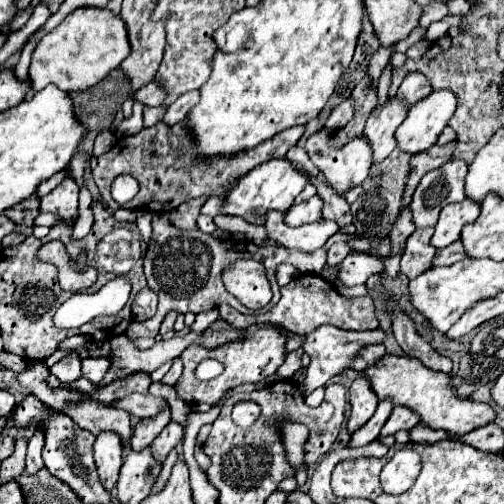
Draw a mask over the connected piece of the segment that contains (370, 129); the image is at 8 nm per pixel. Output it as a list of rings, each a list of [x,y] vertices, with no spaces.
[[[387,96],[383,106],[377,106],[367,124],[365,124],[365,134],[371,138],[371,146],[375,148],[375,162],[385,160],[393,148],[397,146],[395,132],[405,120],[407,114],[407,102],[399,100],[397,96]]]

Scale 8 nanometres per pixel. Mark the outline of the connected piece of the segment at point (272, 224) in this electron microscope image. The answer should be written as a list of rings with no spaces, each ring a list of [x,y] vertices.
[[[269,210],[265,214],[265,230],[273,242],[277,242],[289,250],[293,248],[293,250],[301,250],[301,252],[313,252],[313,250],[325,246],[325,242],[339,230],[339,226],[331,220],[319,220],[313,224],[293,228],[293,226],[285,224],[285,214],[287,212]]]

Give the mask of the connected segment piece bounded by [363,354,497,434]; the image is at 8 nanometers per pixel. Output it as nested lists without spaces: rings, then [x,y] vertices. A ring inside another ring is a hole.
[[[391,356],[383,358],[379,366],[373,366],[371,370],[363,370],[363,374],[371,380],[371,386],[379,400],[391,398],[395,406],[403,404],[419,412],[421,422],[425,422],[431,428],[443,428],[455,434],[467,434],[479,426],[485,426],[495,420],[497,412],[491,404],[475,402],[471,398],[459,398],[455,386],[451,386],[451,374],[431,370],[423,366],[421,360],[411,356]]]

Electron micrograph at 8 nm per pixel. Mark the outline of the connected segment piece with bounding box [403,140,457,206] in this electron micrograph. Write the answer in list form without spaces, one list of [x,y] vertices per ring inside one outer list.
[[[453,140],[453,142],[445,144],[445,146],[435,144],[435,146],[431,146],[429,150],[417,154],[417,156],[411,160],[411,180],[407,180],[407,190],[405,190],[405,194],[403,194],[403,206],[405,206],[407,202],[411,202],[409,198],[411,198],[411,194],[415,192],[417,182],[419,182],[427,172],[431,172],[431,170],[435,170],[435,168],[441,168],[445,162],[453,160],[455,144],[457,144],[457,140]]]

